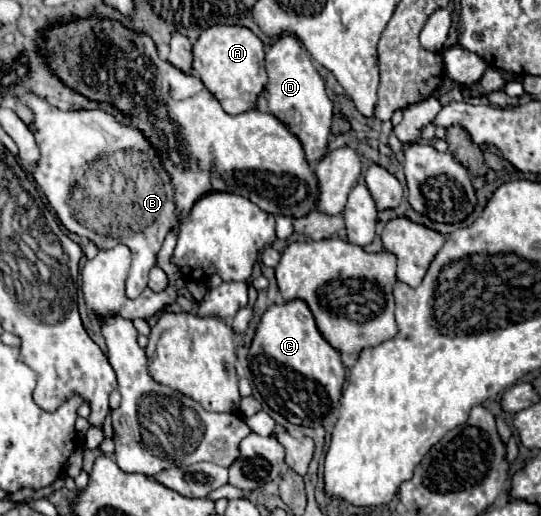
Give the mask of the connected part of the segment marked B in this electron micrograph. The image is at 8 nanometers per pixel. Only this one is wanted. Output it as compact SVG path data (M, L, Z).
M35 94L27 96L27 106L33 112L33 130L35 130L33 136L39 148L39 160L35 162L33 168L35 182L41 186L51 208L57 212L61 224L69 232L93 240L101 250L125 244L133 252L133 262L127 276L127 296L137 298L147 288L149 270L157 264L157 250L161 246L161 240L179 222L175 218L173 184L167 172L163 170L157 152L137 128L115 122L107 112L99 108L81 112L63 112L51 106L47 100L37 98Z

